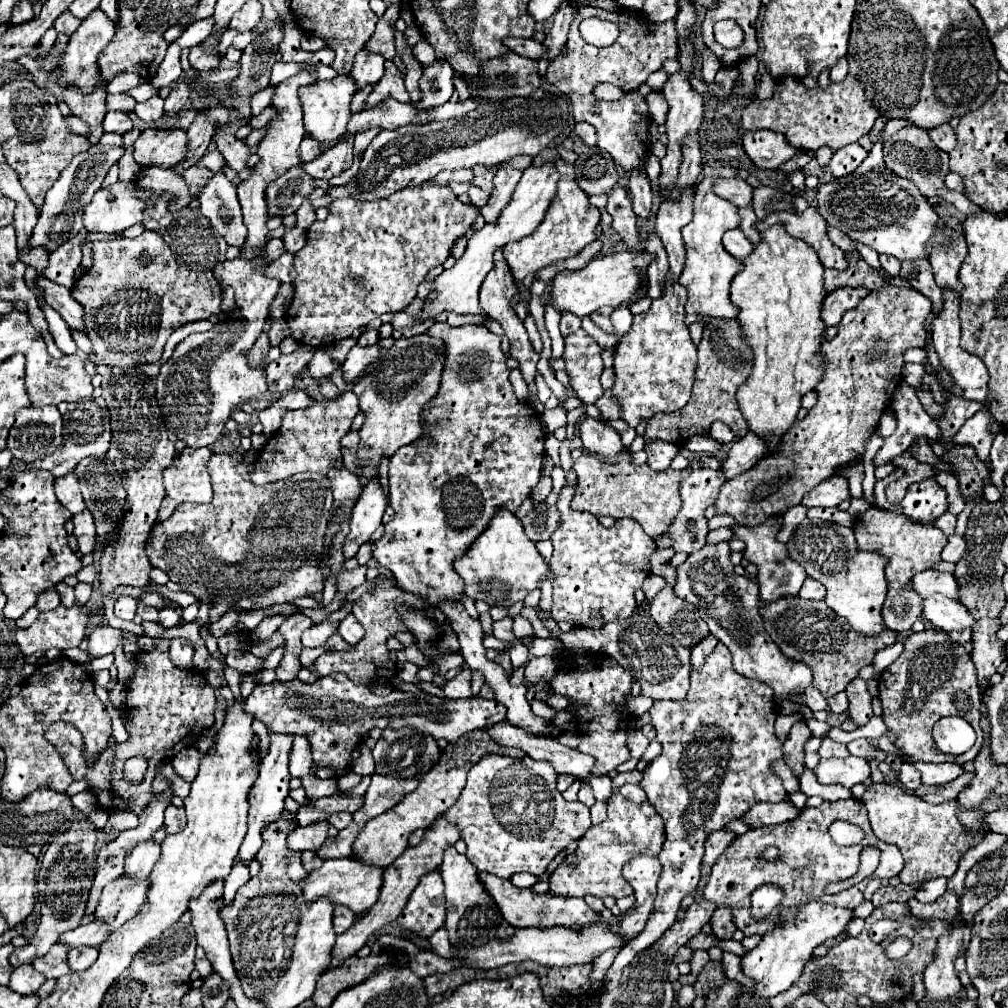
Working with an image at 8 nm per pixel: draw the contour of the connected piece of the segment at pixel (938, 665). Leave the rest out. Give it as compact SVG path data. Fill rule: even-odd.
M924 630L924 632L916 632L916 634L910 634L906 640L904 640L904 652L900 654L900 658L896 662L892 662L882 674L880 674L880 702L882 702L882 716L884 716L884 722L888 726L888 730L892 734L896 734L896 742L894 746L906 754L910 760L914 762L956 762L956 764L962 764L966 760L972 760L980 748L982 748L982 730L978 726L978 720L980 720L980 688L978 688L978 682L976 682L976 668L974 668L974 662L970 658L970 654L964 650L964 646L956 644L950 640L948 634L944 634L942 630ZM942 716L960 716L964 718L978 734L978 740L974 744L974 748L970 750L970 756L966 758L960 758L960 756L946 756L942 754L936 744L932 742L932 726L942 718Z

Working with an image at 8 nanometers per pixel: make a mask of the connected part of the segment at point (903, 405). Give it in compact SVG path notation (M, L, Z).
M902 384L898 388L898 396L894 396L892 408L898 418L898 428L892 436L884 438L882 448L874 456L874 466L882 466L892 462L892 458L900 456L904 450L910 448L914 438L926 436L930 440L936 440L940 430L936 422L932 422L930 414L922 408L920 400L912 396L914 388L908 384Z

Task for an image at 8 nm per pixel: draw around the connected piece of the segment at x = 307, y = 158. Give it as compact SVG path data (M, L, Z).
M304 140L304 142L300 144L300 160L302 160L302 162L312 162L312 158L318 158L324 150L316 150L316 146L320 146L320 142Z

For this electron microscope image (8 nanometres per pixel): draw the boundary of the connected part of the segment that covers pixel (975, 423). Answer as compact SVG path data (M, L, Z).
M978 410L972 418L968 418L964 422L964 426L960 428L960 432L954 436L956 442L970 442L974 448L976 448L976 454L982 462L988 464L988 468L992 468L992 464L988 462L988 456L990 456L990 446L992 446L992 440L994 436L988 432L988 426L994 418L990 416L990 412L984 412L984 410Z

